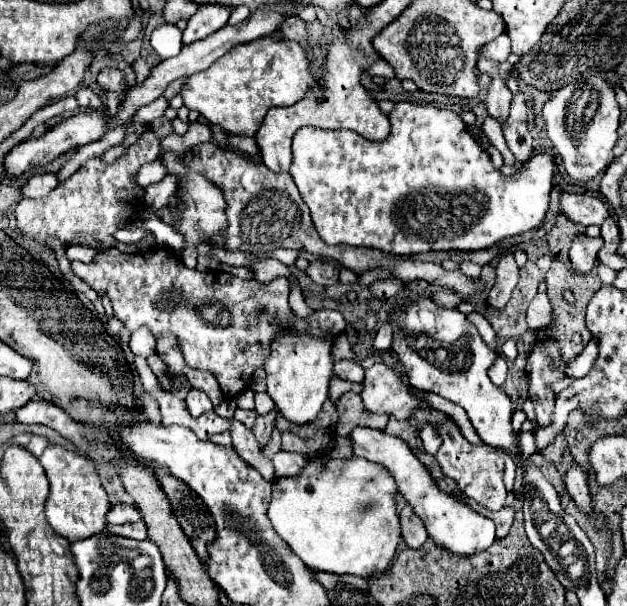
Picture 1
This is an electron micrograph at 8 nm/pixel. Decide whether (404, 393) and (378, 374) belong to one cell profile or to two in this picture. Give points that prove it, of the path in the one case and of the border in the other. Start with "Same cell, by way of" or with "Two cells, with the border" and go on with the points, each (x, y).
Same cell, by way of (386, 391)

